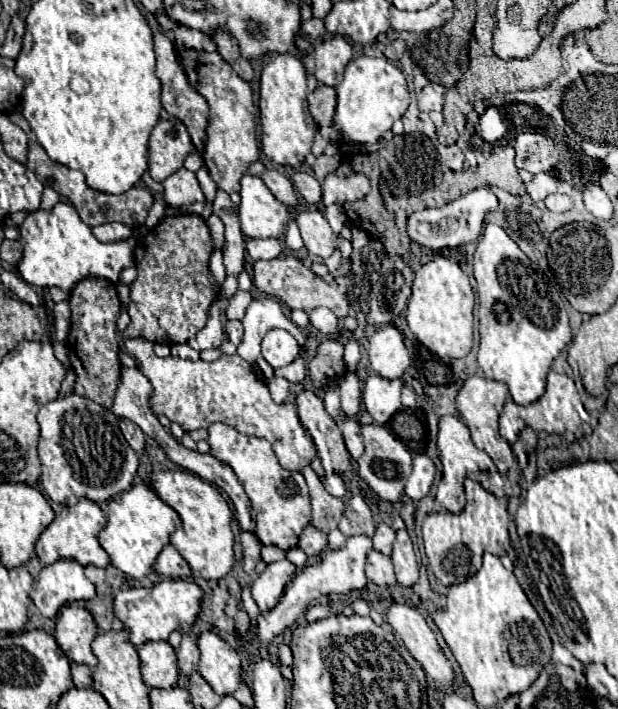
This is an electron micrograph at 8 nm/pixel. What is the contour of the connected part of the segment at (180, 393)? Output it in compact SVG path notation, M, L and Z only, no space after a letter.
M124 339L124 349L136 359L138 369L148 377L152 385L150 409L154 415L166 415L178 423L186 433L194 429L206 429L212 423L224 423L244 435L264 437L272 443L274 453L284 469L298 471L316 457L316 449L310 437L304 433L294 403L276 405L256 365L246 363L240 355L222 355L220 359L206 363L202 359L186 361L180 357L158 357L154 343L146 339Z

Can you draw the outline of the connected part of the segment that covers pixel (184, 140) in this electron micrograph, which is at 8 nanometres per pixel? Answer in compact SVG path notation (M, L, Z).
M158 121L148 143L148 173L154 181L164 181L176 173L192 151L186 127L178 121Z

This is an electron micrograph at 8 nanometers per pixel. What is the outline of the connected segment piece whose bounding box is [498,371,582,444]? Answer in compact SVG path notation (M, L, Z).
M550 371L548 373L548 383L546 383L546 393L530 403L530 405L518 405L512 399L508 400L499 415L499 431L500 436L513 444L522 429L525 427L532 427L534 431L546 431L546 433L558 433L562 435L564 431L576 431L582 425L582 419L578 415L578 411L574 409L574 399L578 397L578 391L574 387L574 381L566 375L566 373L556 373Z

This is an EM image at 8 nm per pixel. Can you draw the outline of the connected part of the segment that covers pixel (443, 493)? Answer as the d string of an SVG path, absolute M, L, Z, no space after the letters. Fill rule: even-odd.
M444 415L440 417L440 431L438 431L438 451L440 451L440 461L442 461L442 479L436 489L436 499L450 511L450 513L460 513L464 509L466 497L464 497L464 479L468 473L474 471L490 471L494 469L494 463L490 455L482 449L478 449L472 439L468 427L454 415Z

